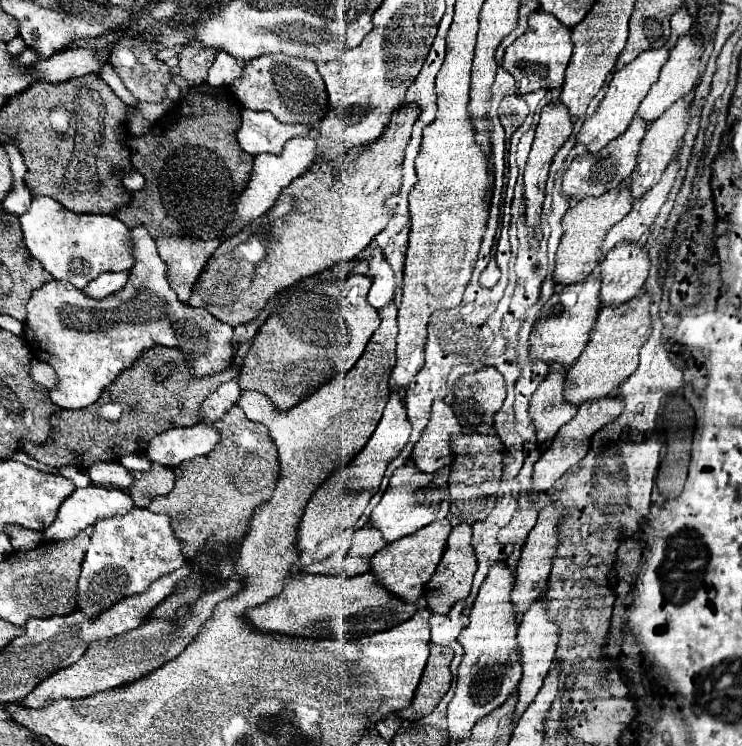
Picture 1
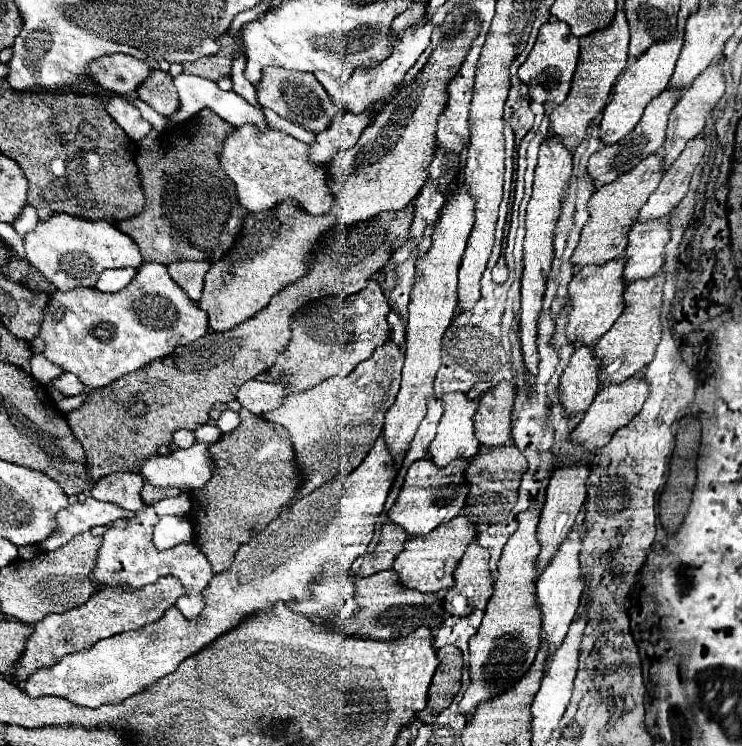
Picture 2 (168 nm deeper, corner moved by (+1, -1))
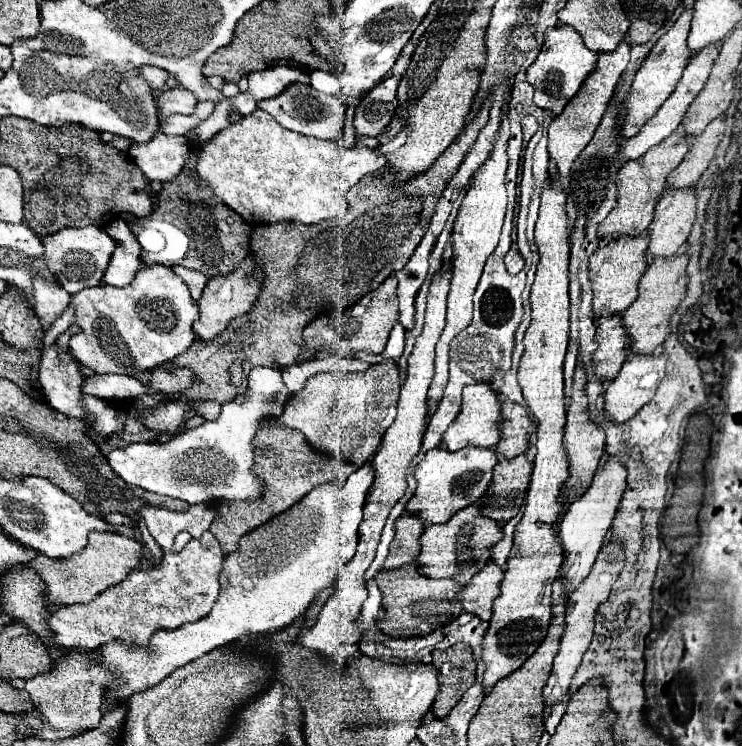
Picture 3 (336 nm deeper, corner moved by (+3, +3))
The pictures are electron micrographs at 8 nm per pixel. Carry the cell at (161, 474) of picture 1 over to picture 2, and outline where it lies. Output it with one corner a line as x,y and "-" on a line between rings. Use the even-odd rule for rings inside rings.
148,482
142,488
142,500
144,500
144,504
156,504
156,502
160,502
164,498
178,496
178,494
180,494
180,490
176,490
176,488
154,488

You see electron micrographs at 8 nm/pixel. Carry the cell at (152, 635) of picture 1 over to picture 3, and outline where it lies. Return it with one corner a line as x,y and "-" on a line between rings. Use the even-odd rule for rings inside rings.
366,462
346,480
342,490
338,490
338,498
330,496
330,492
326,494
324,490
324,506
314,506
312,492
310,506
308,492
298,504
242,536
238,548
228,554
222,564
220,594
208,616
188,622
176,630
156,630
146,648
136,642
130,644
114,640
96,650
72,650
58,656
48,672
26,680
24,686
42,718
52,728
96,728
104,716
102,700
106,694
112,694
118,702
126,700
156,686
176,668
182,668
206,652
234,642
244,634
278,632
294,622
324,588
334,584
338,572
354,556
362,508
372,482
374,468
372,462
-
90,662
96,664
90,666

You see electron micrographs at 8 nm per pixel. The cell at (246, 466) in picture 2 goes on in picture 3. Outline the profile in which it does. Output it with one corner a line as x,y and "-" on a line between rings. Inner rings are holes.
270,418
270,420
262,422
252,444
254,444
252,474
266,484
262,496
256,500
212,500
210,502
210,506
216,510
216,520
212,522
210,532
220,542
224,556
228,556
238,546
238,540
244,534
252,532
254,528
268,522
276,514
294,506
314,486
326,484
330,480
344,480
356,470
352,464
346,464
338,458
314,452
314,448
308,446
308,442
304,440
304,436
298,430
290,430
278,418

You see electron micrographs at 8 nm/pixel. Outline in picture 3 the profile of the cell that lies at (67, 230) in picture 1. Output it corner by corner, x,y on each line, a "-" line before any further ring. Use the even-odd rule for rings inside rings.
86,226
86,228
62,228
60,232
48,234
42,238
44,262
54,274
54,278
64,286
68,294
76,294
82,288
102,284
102,274
108,266
110,256
116,250
116,240
112,240
104,228

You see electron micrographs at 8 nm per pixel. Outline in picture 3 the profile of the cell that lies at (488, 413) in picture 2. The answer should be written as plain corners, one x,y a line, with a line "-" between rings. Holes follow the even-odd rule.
512,400
500,402
500,412
502,420
498,424
500,440
494,446
496,454
504,458
524,454
528,448
528,426
530,426
528,412

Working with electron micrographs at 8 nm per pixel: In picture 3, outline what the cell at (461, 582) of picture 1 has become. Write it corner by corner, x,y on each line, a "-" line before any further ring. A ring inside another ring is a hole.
492,560
478,570
472,580
458,592
458,602
470,614
488,620
492,616
492,602
498,596
498,584
502,580
502,568
496,566

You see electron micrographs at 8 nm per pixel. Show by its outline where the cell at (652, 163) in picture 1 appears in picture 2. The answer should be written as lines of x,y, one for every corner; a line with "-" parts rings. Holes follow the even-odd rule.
714,62
680,96
676,108
670,114
670,122
668,122
668,130
666,130
666,142
664,142
664,162
666,162
666,166
672,164
676,160
676,156
680,156
684,146
704,130
706,120
712,116
714,108
718,106
720,98
724,96
724,90
726,90
726,84
724,84
724,76
722,76
722,68
720,68
718,62

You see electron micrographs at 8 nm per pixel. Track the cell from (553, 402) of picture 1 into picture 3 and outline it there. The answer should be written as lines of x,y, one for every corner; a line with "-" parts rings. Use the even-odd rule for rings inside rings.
610,316
610,318
602,318
602,324
596,330
596,344
598,348
592,354
592,366
596,372
598,382
604,380
612,380
618,372
622,362
626,360
628,346
630,340
626,336
626,330
622,328
622,320
620,316

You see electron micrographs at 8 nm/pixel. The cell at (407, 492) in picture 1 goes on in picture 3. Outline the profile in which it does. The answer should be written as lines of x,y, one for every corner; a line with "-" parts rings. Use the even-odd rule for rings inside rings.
438,446
424,454
422,462
414,468
418,488
406,502
406,512
424,524
444,524
454,512
474,504
488,488
492,480
492,468
498,462
490,448
462,448
458,452
446,452

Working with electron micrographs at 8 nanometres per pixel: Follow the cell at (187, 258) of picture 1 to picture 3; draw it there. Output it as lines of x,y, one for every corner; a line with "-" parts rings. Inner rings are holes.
172,266
172,270
174,270
174,272
188,284
192,298
194,298
194,300
200,300
202,290
204,290
208,278
206,278
202,272
198,272
198,270
190,270
190,268
184,268
184,266

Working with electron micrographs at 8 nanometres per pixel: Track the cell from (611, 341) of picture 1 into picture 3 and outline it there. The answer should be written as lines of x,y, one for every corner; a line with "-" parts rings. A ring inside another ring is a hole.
680,254
680,256
670,256
670,258
658,258
646,268
644,276
638,282
638,298
634,300
630,308
622,312
622,326
626,328
632,340
630,342
632,354
656,352
656,348
670,334
670,328
668,328
670,314
676,310
676,306
680,304
686,292
686,280
688,280
686,264
688,264
688,256

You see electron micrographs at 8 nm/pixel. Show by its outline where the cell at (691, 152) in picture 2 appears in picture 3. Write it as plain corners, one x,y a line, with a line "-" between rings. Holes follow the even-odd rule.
722,118
712,120
706,130
694,138
690,150
686,152
684,160
680,162
678,168
674,168
670,172
670,176
666,178
666,188
690,188
696,184
696,180
702,176
702,172
706,170
708,162
714,158
714,150
718,146
718,142
724,136
724,122

